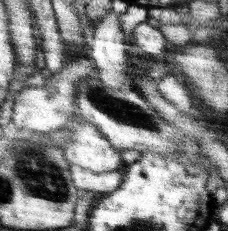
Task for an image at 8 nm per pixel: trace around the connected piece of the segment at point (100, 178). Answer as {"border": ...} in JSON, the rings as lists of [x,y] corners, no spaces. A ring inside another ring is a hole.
{"border":[[[69,164],[70,178],[77,189],[98,191],[106,194],[116,191],[123,180],[122,170],[109,172],[93,172],[77,165]]]}

